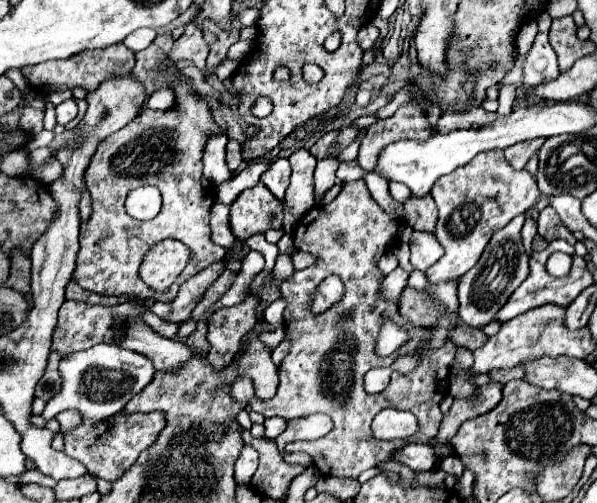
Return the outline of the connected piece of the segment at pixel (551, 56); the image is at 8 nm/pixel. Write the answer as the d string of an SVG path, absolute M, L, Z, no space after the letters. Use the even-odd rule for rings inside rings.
M541 16L537 20L539 32L537 38L527 52L525 66L523 66L523 86L537 86L543 82L549 82L559 76L557 68L557 56L549 44L549 26L551 26L551 16Z

